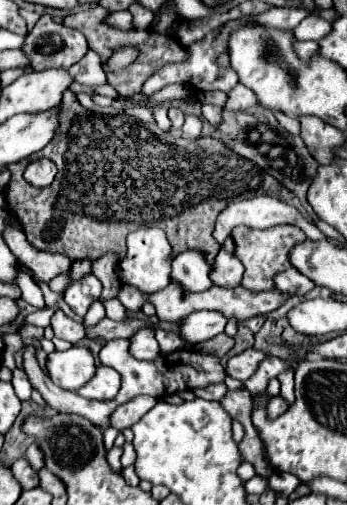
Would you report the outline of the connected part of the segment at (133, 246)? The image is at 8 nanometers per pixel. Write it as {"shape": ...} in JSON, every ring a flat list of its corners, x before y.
{"shape":[[141,226,127,236,126,247,126,257,119,263,120,280,137,287,145,294,163,290,169,284,169,274,171,274,171,258,169,258,171,246,167,242,165,232,156,226]]}

